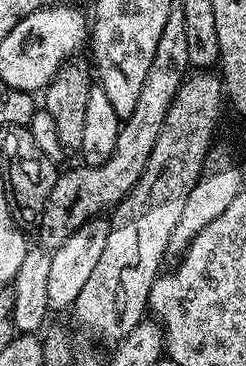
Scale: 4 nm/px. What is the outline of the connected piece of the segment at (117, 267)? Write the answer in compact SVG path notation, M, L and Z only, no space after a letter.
M214 71L191 72L183 81L180 91L176 91L176 99L172 99L172 107L168 107L164 127L160 127L160 139L156 139L156 147L152 147L152 155L148 155L148 163L138 182L131 187L130 194L114 206L110 229L105 230L104 252L96 262L92 276L84 282L80 295L76 295L74 300L72 314L91 333L91 338L99 337L109 343L120 342L126 338L128 331L132 331L132 327L139 325L147 316L152 283L159 277L162 261L166 257L168 235L172 235L176 228L184 202L192 192L192 187L196 187L204 159L210 146L215 144L214 132L222 117L222 101L224 105L224 86L221 76Z

